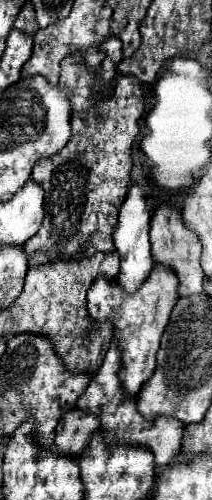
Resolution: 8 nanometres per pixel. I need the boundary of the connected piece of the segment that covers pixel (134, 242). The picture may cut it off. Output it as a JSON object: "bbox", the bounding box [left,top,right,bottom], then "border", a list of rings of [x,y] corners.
{"bbox":[112,186,154,292],"border":[[[130,186],[128,196],[120,208],[120,216],[118,216],[118,224],[114,228],[112,240],[116,246],[116,252],[120,254],[120,274],[118,274],[118,284],[122,284],[122,288],[126,292],[136,292],[140,288],[140,284],[148,278],[150,270],[154,268],[154,260],[150,254],[150,242],[148,242],[148,230],[150,230],[150,214],[144,202],[144,194],[140,186]]]}

